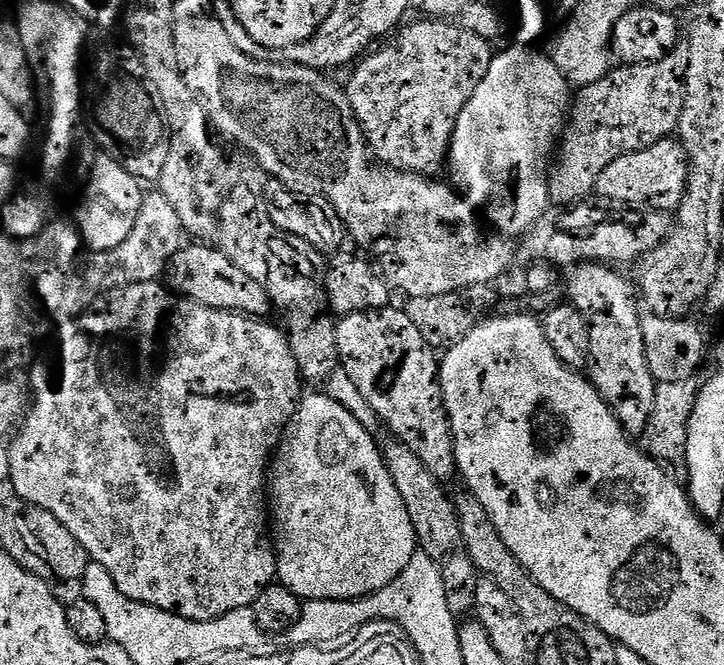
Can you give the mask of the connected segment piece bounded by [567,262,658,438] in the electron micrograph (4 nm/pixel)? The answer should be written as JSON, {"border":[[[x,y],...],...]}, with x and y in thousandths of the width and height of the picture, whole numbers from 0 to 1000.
{"border":[[[833,394],[798,397],[783,411],[783,450],[804,472],[812,492],[815,532],[809,559],[818,582],[851,624],[863,653],[870,659],[884,659],[906,609],[909,573],[898,562],[892,544],[884,489],[887,469],[876,433],[867,429],[865,417],[851,409],[855,408],[849,402]]]}

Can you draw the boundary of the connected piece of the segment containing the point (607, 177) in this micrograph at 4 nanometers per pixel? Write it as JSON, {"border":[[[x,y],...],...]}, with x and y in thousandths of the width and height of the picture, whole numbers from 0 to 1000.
{"border":[[[919,208],[896,223],[866,229],[855,235],[831,262],[823,275],[822,293],[836,295],[851,307],[901,307],[907,314],[939,311],[950,278],[950,233],[945,218],[934,208]]]}

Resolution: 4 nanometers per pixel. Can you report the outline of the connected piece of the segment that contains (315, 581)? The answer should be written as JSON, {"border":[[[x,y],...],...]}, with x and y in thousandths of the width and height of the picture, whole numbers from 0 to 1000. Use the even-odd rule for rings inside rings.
{"border":[[[425,595],[416,600],[407,627],[392,650],[392,660],[387,663],[384,678],[378,686],[378,696],[373,704],[373,732],[367,740],[367,758],[373,765],[373,800],[378,808],[381,826],[381,863],[385,877],[405,896],[416,904],[441,902],[497,902],[501,896],[514,896],[529,884],[540,886],[551,872],[552,865],[566,851],[570,836],[577,829],[572,791],[566,785],[566,773],[561,773],[561,761],[555,746],[539,719],[536,698],[530,693],[526,669],[497,639],[497,632],[481,614],[474,614],[464,602],[453,595]]]}

